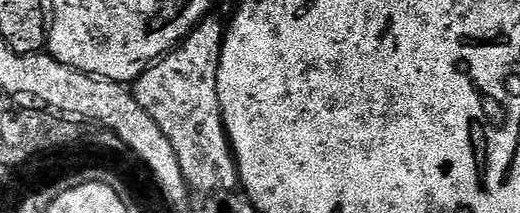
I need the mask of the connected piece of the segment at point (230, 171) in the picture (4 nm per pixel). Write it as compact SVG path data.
M214 16L203 17L183 41L144 70L132 85L136 103L152 115L156 127L172 143L180 171L195 194L230 193L240 185L238 164L234 162L218 94L224 21Z

